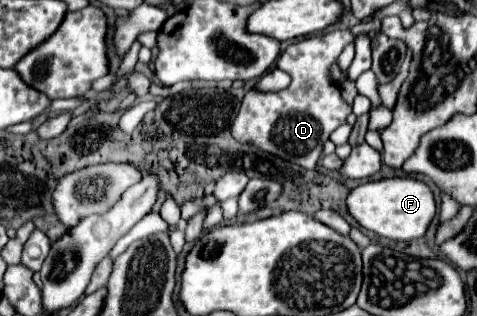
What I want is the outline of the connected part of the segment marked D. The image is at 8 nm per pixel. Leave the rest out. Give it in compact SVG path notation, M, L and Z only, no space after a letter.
M332 30L290 44L280 54L276 68L288 72L292 76L292 84L280 92L250 90L232 122L232 136L242 144L252 144L302 168L316 168L322 156L322 144L352 112L352 108L342 100L340 88L328 74L328 68L336 62L348 42L352 42L350 30Z

